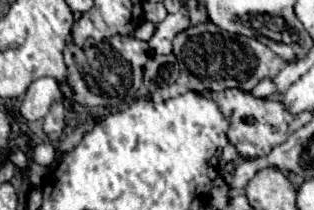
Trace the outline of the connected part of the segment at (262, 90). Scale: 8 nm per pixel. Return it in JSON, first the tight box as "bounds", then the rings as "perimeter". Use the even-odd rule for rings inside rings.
{"bounds":[252,78,277,98],"perimeter":[[[263,78],[259,82],[259,86],[255,90],[252,90],[252,94],[255,94],[257,98],[265,98],[265,96],[273,98],[277,94],[277,86],[275,86],[275,82],[271,78]]]}

